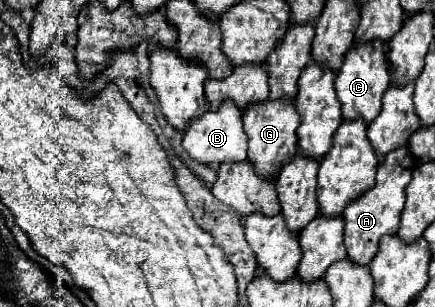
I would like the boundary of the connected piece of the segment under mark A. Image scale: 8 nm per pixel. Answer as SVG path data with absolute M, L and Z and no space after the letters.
M406 146L392 150L390 154L386 154L384 162L378 166L374 188L370 188L358 200L348 204L348 208L342 214L342 218L344 218L344 246L348 252L348 260L352 260L360 266L370 264L370 260L378 252L380 238L386 234L398 232L400 212L402 212L404 200L406 200L404 188L412 180L412 172L416 170L416 166L418 164Z

